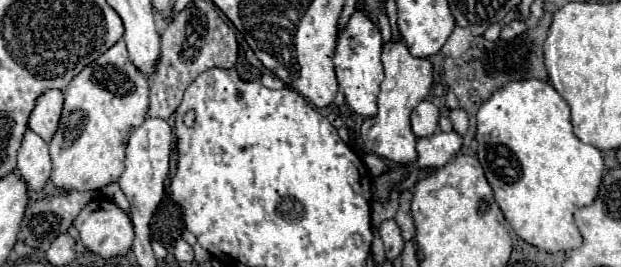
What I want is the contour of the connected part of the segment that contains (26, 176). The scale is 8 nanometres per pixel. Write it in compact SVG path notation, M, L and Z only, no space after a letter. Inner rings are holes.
M27 128L21 148L17 152L17 170L21 178L27 182L29 190L41 190L49 180L51 174L49 144L31 128Z

